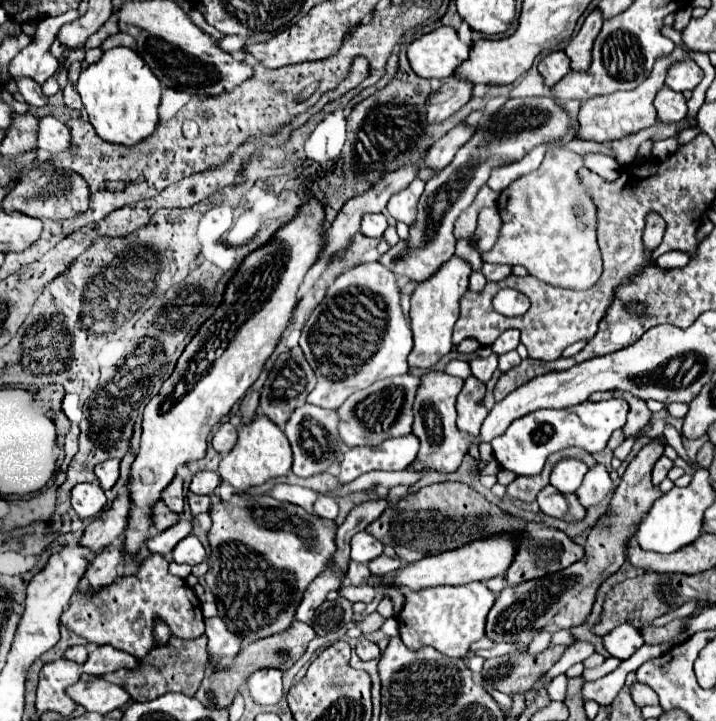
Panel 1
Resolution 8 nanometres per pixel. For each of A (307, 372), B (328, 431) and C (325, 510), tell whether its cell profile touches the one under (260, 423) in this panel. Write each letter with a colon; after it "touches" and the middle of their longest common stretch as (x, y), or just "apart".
A: touches (270, 418)
B: touches (290, 447)
C: apart

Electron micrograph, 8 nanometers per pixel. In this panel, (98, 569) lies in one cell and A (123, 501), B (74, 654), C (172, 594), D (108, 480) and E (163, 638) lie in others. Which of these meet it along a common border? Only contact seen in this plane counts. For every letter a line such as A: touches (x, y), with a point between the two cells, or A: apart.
A: touches (102, 548)
B: apart
C: touches (101, 585)
D: apart
E: apart

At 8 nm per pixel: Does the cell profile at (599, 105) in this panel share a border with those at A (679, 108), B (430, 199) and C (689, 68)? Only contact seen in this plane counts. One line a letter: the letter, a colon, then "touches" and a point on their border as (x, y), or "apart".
A: touches (654, 104)
B: touches (577, 127)
C: touches (670, 66)

